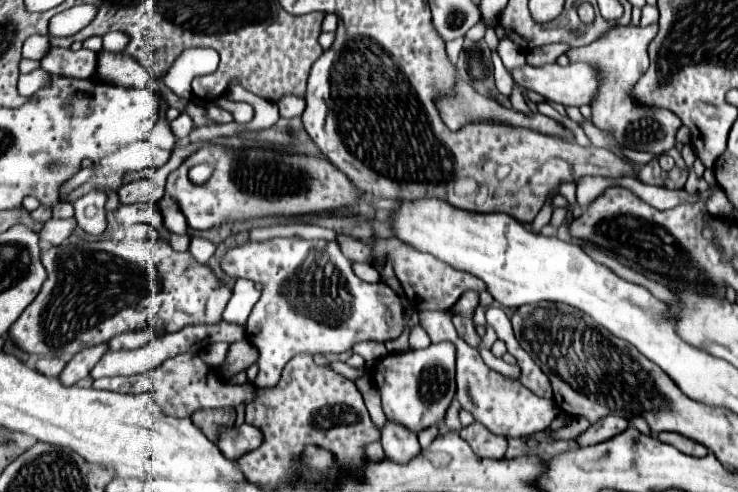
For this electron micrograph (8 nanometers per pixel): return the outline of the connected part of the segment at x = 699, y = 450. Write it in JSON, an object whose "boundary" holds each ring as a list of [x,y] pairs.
{"boundary":[[[659,433],[657,437],[659,437],[661,441],[673,445],[675,449],[679,449],[679,451],[685,453],[685,455],[705,457],[705,455],[709,453],[709,449],[707,449],[705,445],[701,445],[701,443],[697,443],[697,441],[689,439],[689,437],[683,437],[683,435],[679,435],[679,433]]]}

